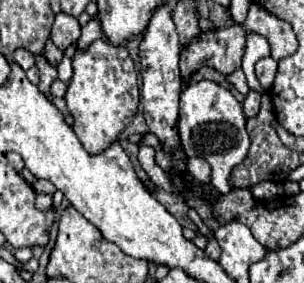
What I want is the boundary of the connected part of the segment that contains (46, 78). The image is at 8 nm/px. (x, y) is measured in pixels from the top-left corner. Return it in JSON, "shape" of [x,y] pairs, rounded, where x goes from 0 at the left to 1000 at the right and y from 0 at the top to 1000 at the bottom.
{"shape":[[[138,194],[118,201],[118,230],[125,230],[125,244],[132,244],[132,293],[125,293],[125,314],[132,314],[138,329],[158,329],[171,286],[184,279],[184,237],[164,230]]]}

